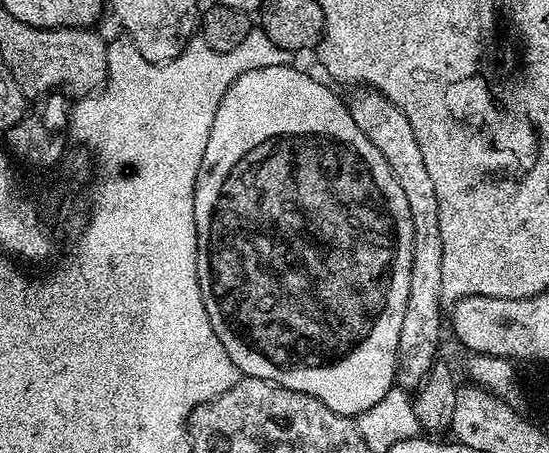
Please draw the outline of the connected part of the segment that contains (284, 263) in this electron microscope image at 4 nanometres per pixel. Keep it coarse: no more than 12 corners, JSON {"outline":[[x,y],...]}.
{"outline":[[293,66],[223,96],[195,188],[246,378],[360,416],[397,377],[407,196]]}

